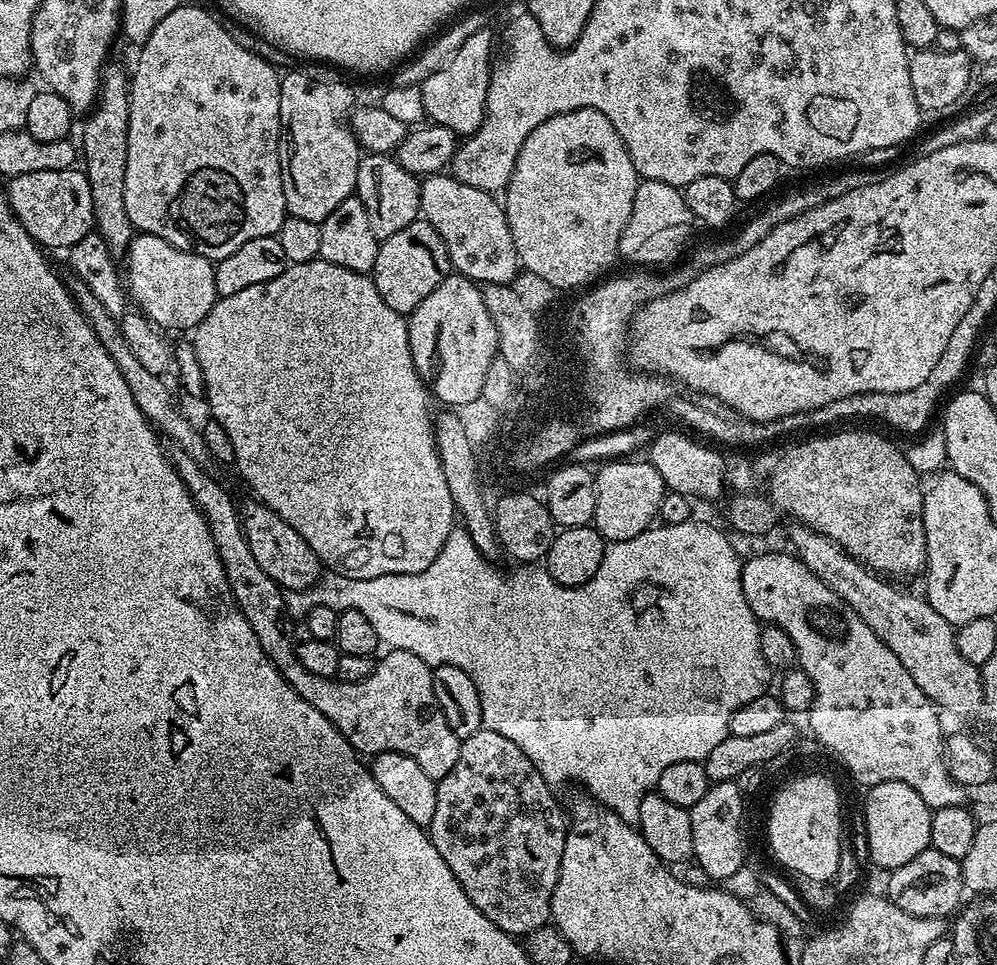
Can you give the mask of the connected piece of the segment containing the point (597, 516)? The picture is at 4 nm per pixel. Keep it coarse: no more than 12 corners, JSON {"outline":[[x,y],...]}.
{"outline":[[647,459],[595,469],[605,541],[657,523],[666,491]]}

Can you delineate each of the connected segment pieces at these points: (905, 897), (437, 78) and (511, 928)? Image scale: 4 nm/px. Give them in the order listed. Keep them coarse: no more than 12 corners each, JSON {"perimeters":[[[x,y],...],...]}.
{"perimeters":[[[930,846],[891,869],[886,895],[948,918],[966,896],[960,861]],[[492,31],[418,85],[425,117],[457,138],[488,114]],[[502,734],[461,739],[426,830],[466,898],[545,927],[570,831]]]}

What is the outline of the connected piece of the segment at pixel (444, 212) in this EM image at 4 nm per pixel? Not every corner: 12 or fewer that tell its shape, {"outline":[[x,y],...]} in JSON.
{"outline":[[450,174],[420,180],[420,216],[481,286],[522,272],[504,205]]}

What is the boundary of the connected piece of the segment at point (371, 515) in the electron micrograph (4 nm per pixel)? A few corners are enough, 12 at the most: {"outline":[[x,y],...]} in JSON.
{"outline":[[319,258],[191,340],[249,493],[325,569],[458,513],[407,319]]}

